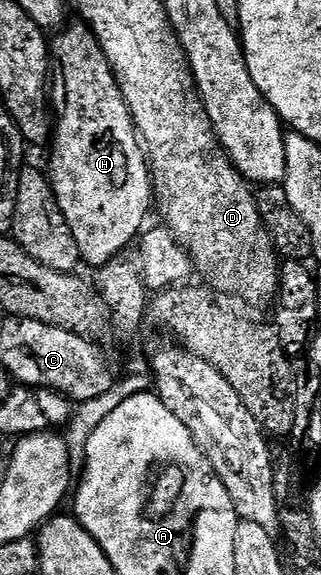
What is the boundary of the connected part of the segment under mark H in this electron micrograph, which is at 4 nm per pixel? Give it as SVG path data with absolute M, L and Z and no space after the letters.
M79 25L61 29L50 42L50 106L54 111L50 177L62 216L78 240L81 259L99 268L137 241L148 209L153 209L154 195L144 147L114 72L91 28Z

